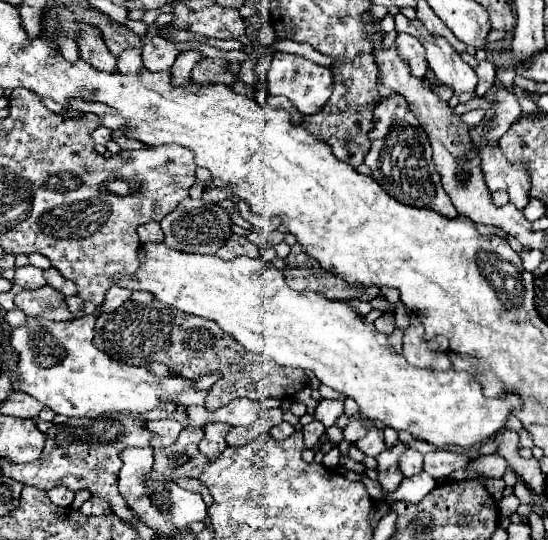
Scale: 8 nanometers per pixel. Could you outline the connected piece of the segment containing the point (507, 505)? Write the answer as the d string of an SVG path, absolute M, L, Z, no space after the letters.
M512 494L512 496L508 496L508 498L502 498L502 500L498 502L498 506L500 506L500 514L502 514L502 516L510 516L510 514L516 512L516 508L520 506L520 500Z

